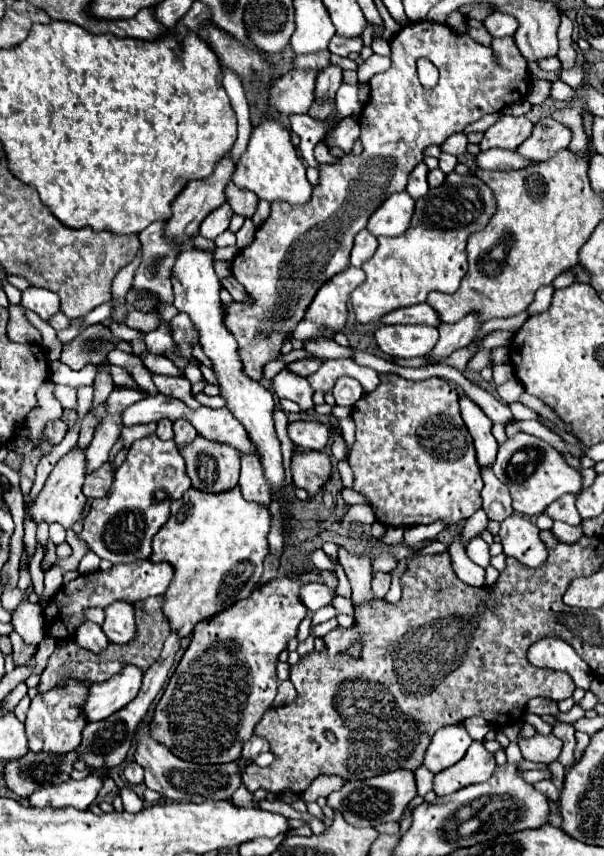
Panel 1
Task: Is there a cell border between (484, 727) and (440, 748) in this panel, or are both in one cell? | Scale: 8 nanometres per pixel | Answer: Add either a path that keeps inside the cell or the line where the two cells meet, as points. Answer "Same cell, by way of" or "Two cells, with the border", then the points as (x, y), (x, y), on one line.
Two cells, with the border (463, 724), (464, 728), (466, 729), (466, 732), (468, 732), (468, 734), (473, 738), (473, 741)

